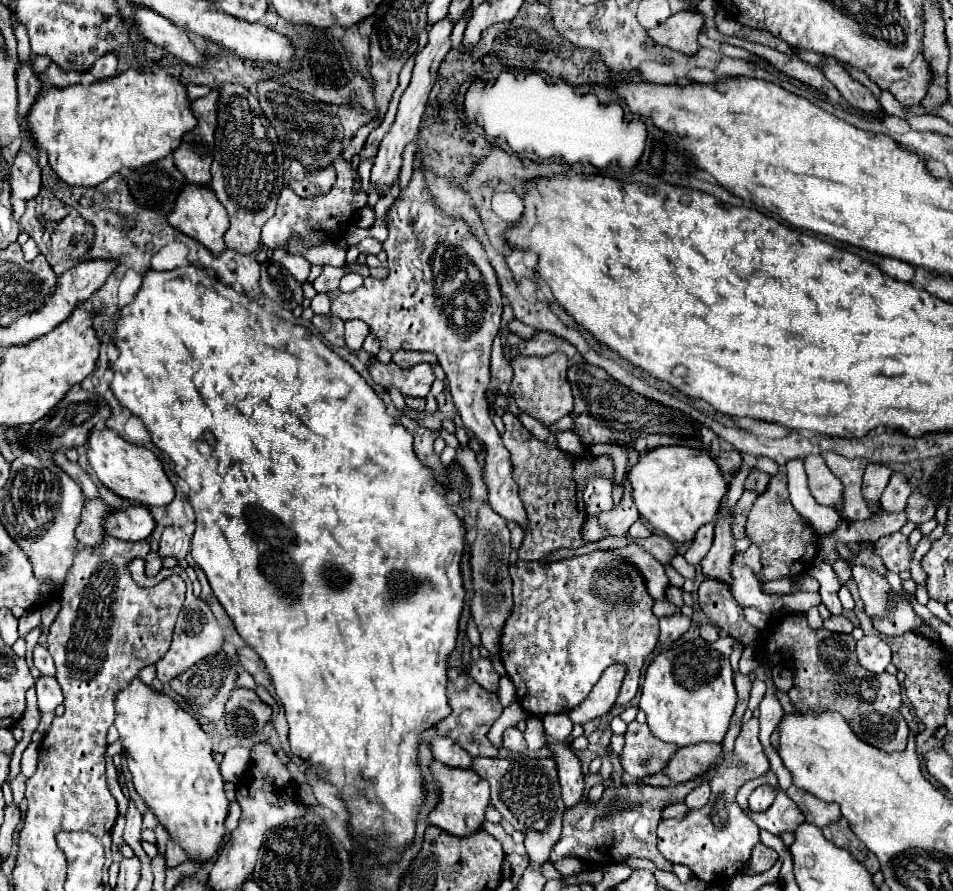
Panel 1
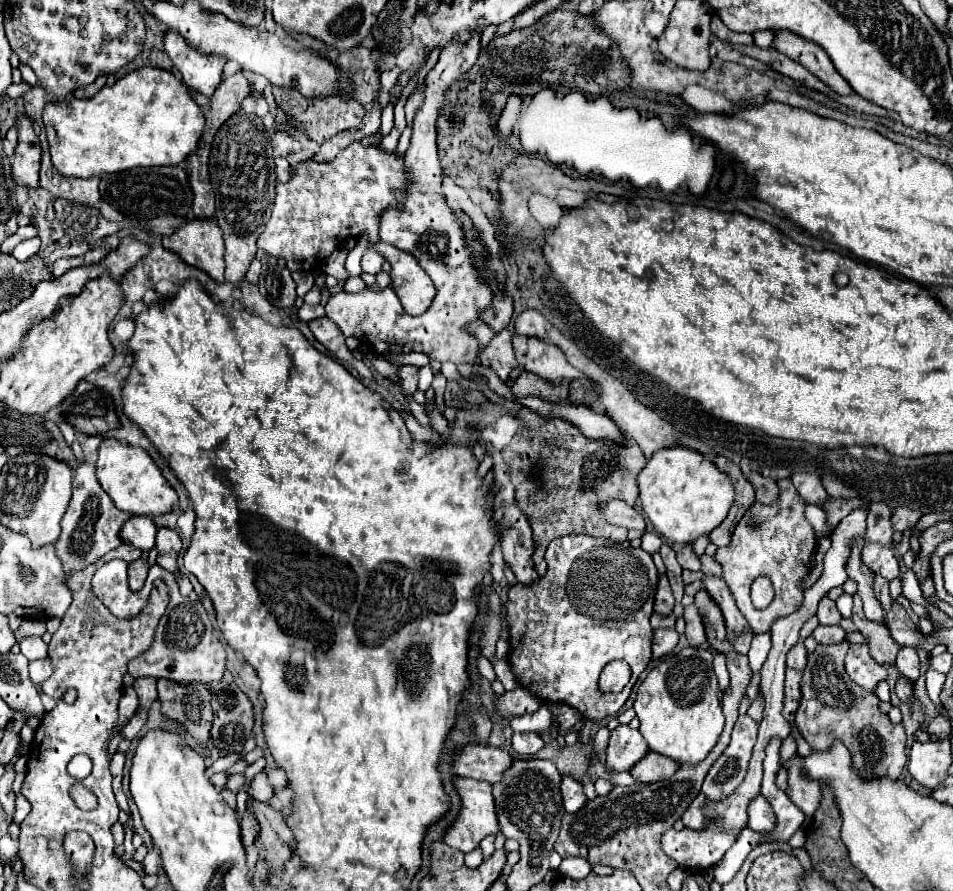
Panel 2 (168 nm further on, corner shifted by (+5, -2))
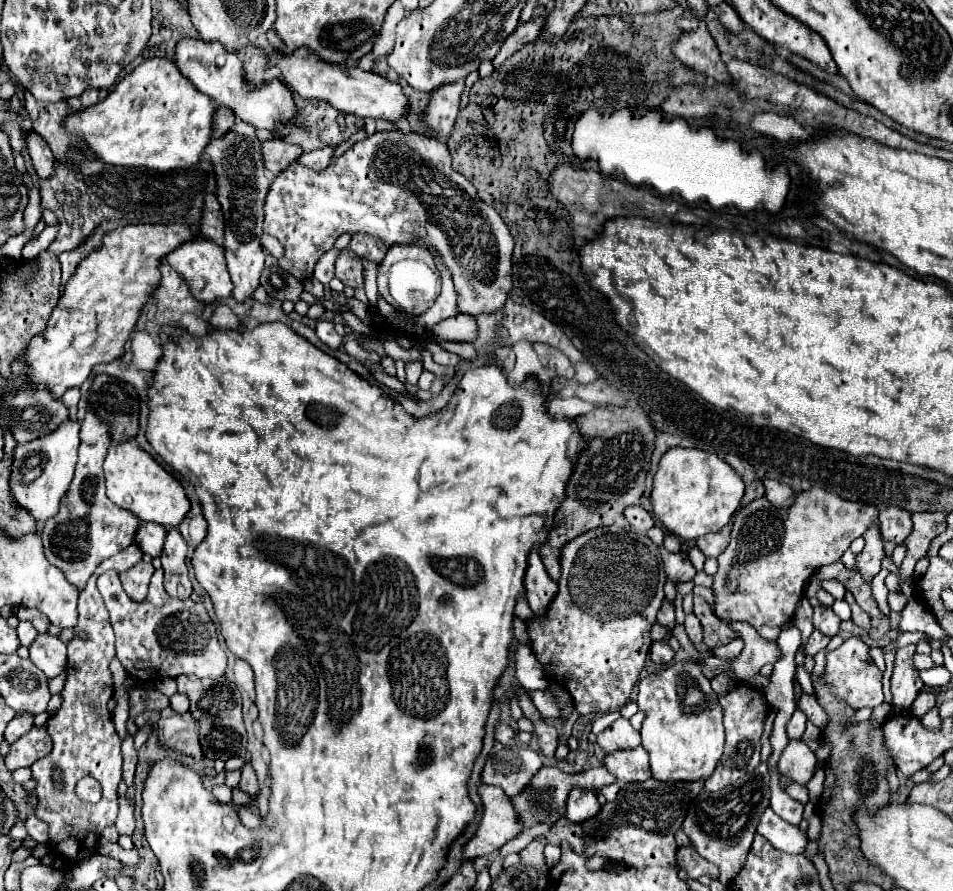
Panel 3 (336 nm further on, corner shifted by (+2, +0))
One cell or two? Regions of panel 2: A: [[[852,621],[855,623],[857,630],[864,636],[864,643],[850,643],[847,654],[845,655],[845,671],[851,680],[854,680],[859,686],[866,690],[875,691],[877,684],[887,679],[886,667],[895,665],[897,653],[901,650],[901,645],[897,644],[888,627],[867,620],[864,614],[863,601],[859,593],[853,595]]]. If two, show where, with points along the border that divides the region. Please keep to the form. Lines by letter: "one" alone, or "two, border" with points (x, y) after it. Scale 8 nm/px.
A: two, border (865, 641), (870, 655), (885, 667)

